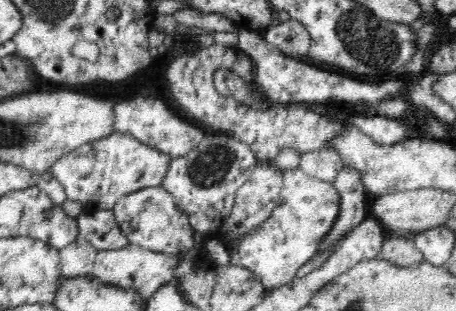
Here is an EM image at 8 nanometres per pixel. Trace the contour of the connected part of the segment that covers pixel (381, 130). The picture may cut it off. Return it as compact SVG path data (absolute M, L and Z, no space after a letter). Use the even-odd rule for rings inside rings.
M346 115L347 124L354 124L362 133L372 138L374 142L382 145L394 145L406 139L404 122L386 116L352 116Z

